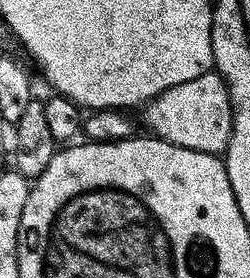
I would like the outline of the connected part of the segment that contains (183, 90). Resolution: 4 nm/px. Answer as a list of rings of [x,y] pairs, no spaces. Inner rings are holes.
[[[216,71],[192,79],[192,83],[180,83],[164,95],[145,106],[146,125],[157,140],[167,141],[176,147],[201,153],[225,154],[232,139],[234,108],[224,79]]]

